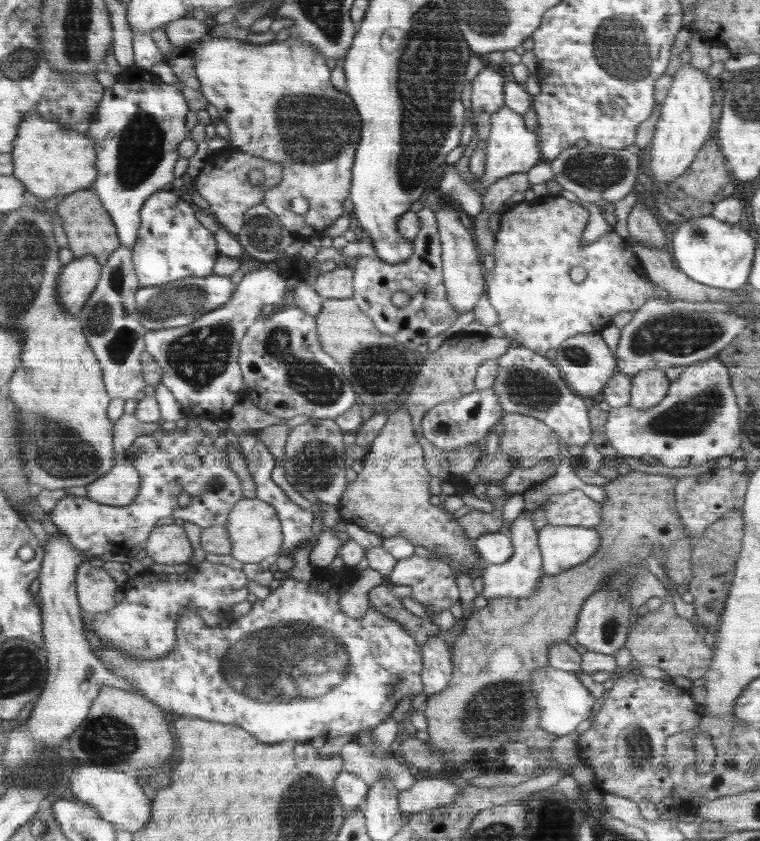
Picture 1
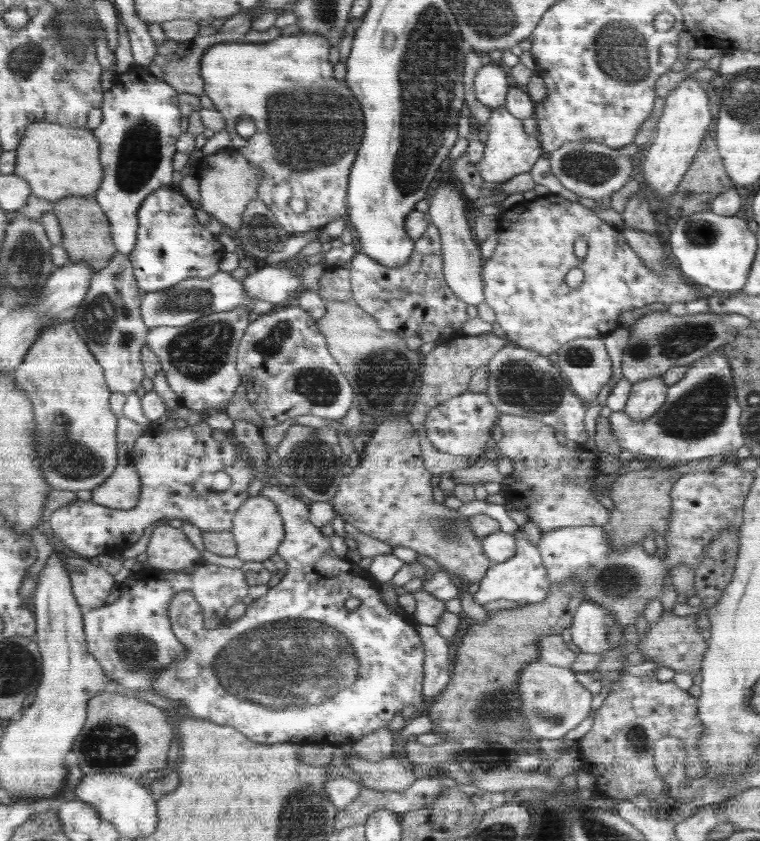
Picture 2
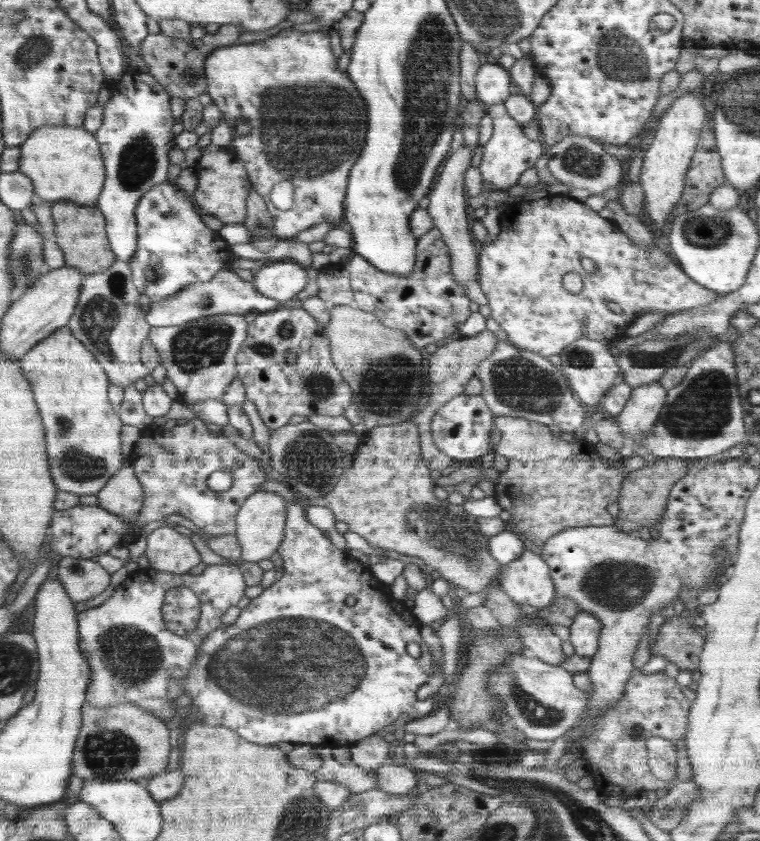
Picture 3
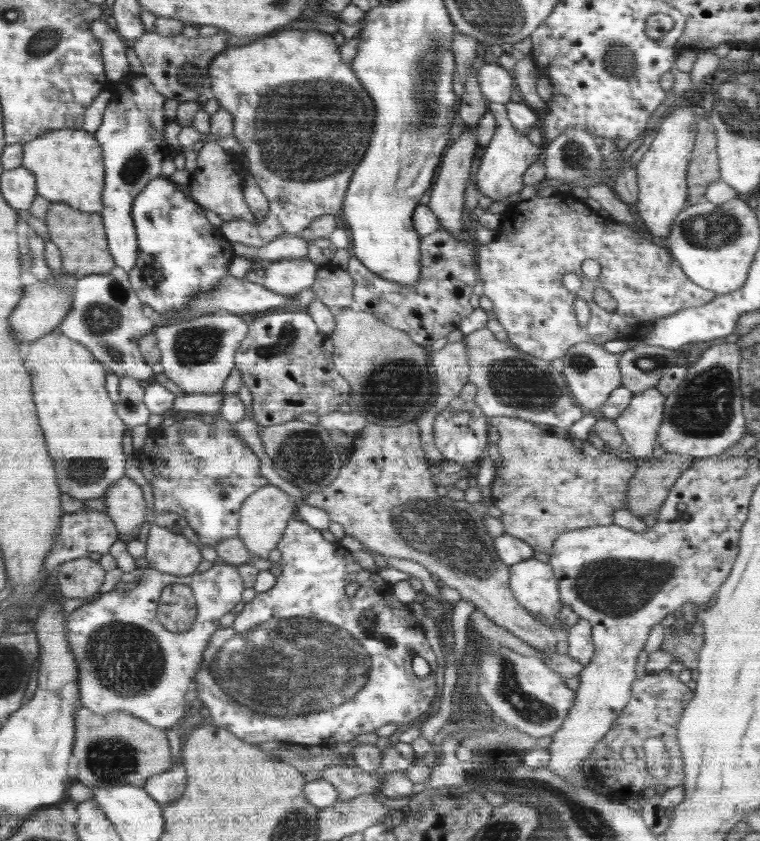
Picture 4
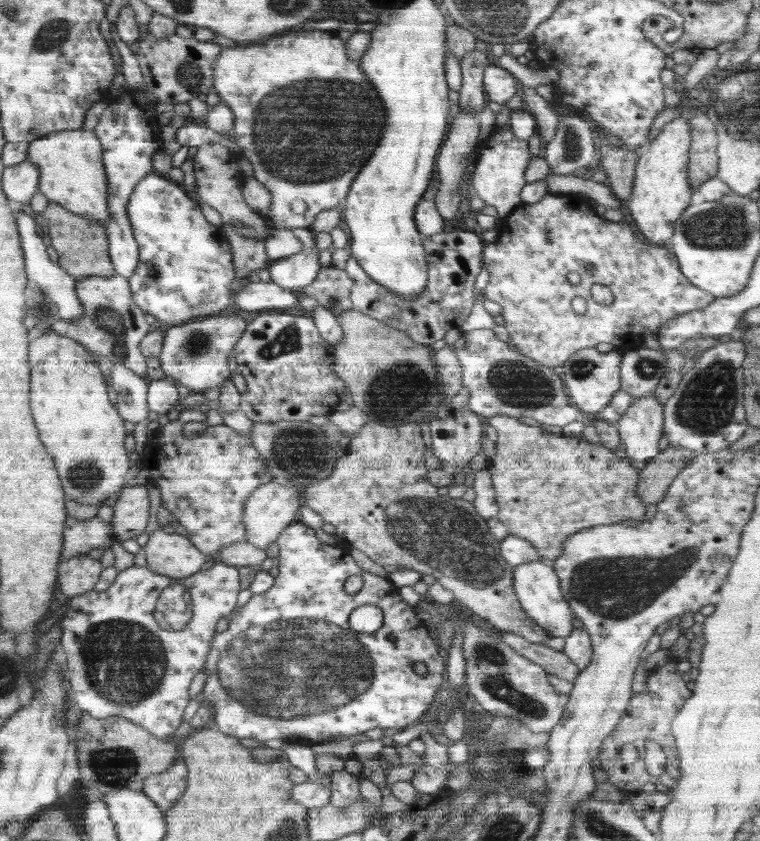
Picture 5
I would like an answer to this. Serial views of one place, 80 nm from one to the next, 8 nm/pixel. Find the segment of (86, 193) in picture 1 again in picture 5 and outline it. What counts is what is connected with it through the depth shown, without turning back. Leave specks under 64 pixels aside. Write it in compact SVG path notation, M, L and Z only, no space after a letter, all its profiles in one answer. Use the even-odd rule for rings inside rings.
M52 202L40 215L43 218L44 236L59 254L60 268L70 276L80 280L86 277L111 277L116 272L109 257L108 232L102 222L84 218Z

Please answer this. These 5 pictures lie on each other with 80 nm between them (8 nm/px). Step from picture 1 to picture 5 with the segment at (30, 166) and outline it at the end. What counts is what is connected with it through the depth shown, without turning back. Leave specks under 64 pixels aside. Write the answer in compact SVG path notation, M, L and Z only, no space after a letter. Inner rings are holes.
M65 130L37 138L28 145L25 160L35 164L41 174L37 190L49 202L58 203L74 214L87 219L108 220L108 181L103 163L101 142L95 131Z

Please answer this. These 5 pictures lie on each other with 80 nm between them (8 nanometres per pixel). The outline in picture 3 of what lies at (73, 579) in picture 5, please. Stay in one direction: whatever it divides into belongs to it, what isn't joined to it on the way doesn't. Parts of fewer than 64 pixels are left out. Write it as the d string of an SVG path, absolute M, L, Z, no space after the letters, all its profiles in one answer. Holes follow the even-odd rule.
M62 557L58 562L57 578L63 582L70 600L74 603L92 600L98 594L102 594L110 582L110 574L105 567L87 558Z

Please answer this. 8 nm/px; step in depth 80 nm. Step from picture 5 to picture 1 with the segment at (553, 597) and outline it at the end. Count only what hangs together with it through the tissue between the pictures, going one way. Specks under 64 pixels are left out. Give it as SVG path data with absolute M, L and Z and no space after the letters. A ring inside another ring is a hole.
M523 512L511 524L509 530L513 535L513 556L501 565L490 564L482 573L484 589L482 595L485 600L511 596L524 598L533 595L537 582L544 574L541 566L541 552L537 543L537 530L532 522L532 512Z

